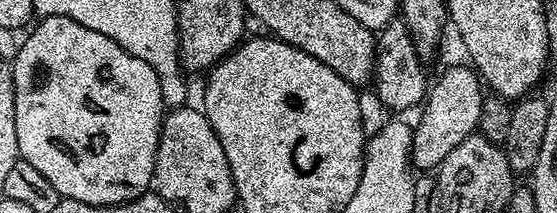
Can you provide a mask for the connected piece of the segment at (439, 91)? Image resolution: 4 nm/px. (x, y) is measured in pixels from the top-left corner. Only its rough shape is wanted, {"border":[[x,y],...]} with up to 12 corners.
{"border":[[469,64],[433,78],[410,160],[434,171],[475,136],[484,85]]}

